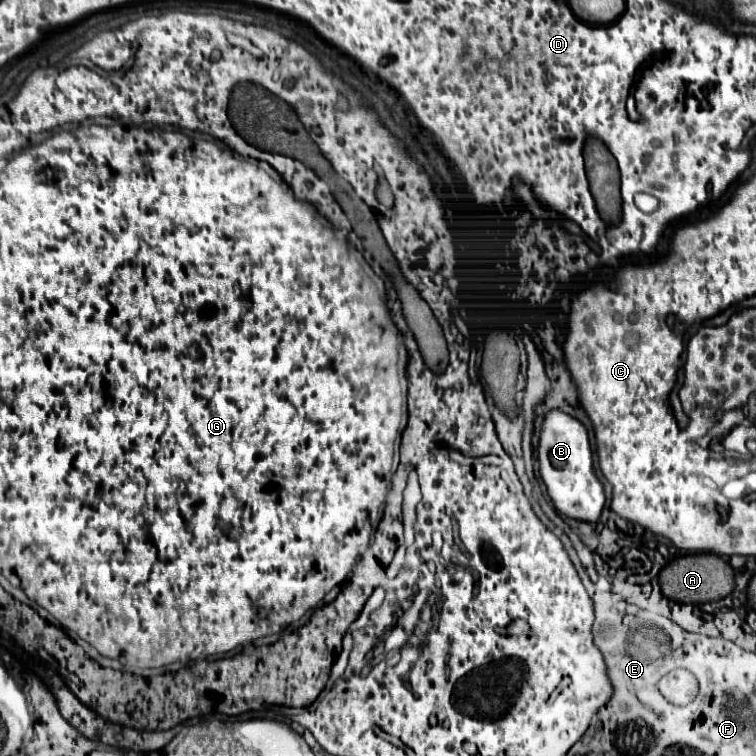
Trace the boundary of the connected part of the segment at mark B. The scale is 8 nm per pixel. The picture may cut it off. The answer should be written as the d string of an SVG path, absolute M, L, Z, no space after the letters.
M551 409L541 425L537 459L539 459L539 475L547 485L547 493L555 509L569 519L595 523L603 511L605 493L603 485L599 483L593 471L593 453L585 425L559 409Z

